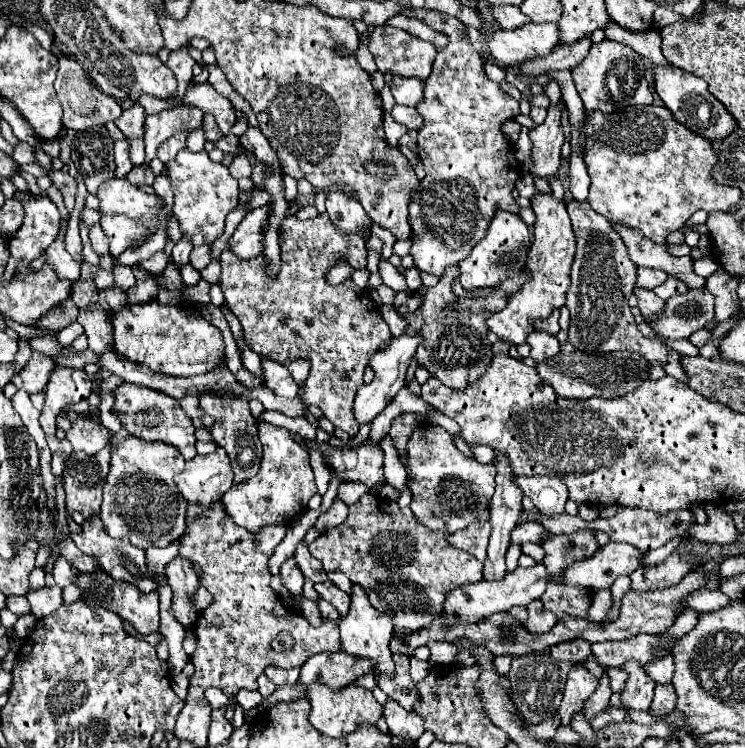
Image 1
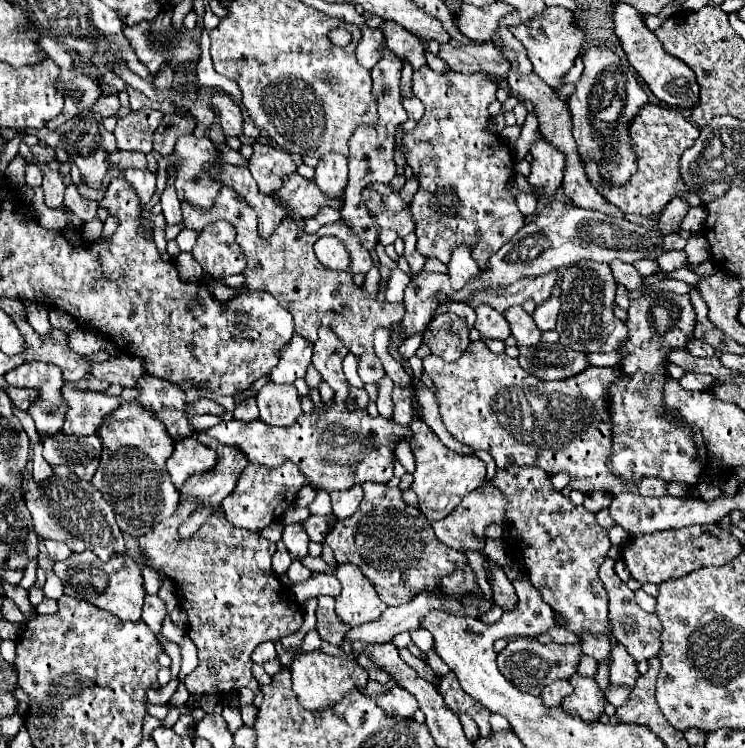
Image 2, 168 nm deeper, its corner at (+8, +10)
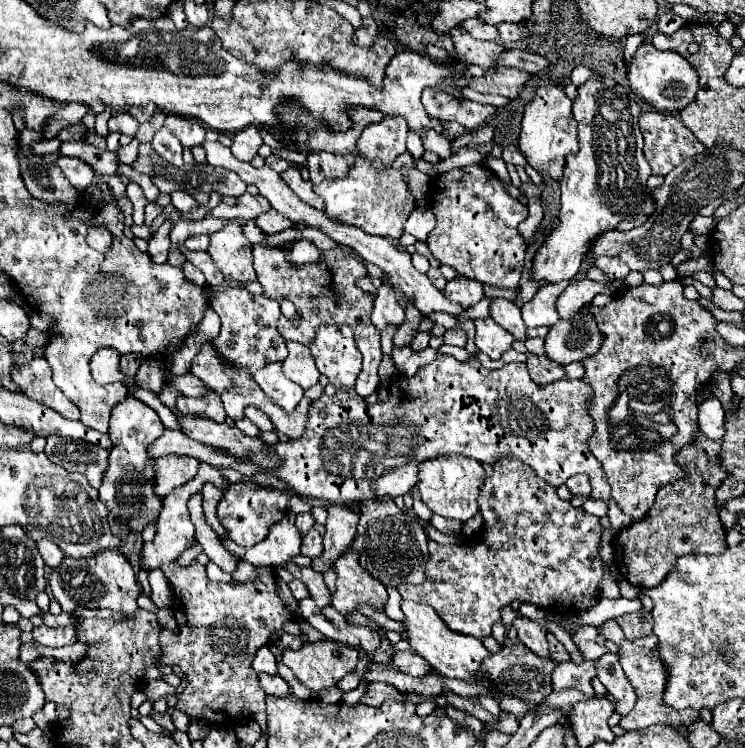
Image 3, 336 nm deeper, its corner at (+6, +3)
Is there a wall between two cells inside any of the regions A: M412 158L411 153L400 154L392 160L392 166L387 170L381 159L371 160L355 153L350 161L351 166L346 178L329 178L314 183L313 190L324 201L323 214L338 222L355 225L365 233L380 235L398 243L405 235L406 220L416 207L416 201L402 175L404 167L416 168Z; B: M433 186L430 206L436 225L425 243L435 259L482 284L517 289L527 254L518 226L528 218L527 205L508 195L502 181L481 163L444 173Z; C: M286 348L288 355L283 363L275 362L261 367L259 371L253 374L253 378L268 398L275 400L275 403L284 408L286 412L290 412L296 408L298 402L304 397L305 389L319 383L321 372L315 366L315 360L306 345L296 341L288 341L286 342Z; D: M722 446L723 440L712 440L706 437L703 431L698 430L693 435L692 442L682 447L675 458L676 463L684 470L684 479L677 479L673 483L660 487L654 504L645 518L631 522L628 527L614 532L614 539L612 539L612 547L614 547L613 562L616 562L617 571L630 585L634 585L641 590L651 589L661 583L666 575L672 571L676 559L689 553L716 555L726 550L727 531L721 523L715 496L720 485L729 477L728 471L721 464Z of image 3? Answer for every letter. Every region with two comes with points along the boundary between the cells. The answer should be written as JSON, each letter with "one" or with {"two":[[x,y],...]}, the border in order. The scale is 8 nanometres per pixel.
{"A":"one","B":"one","C":{"two":[[282,363],[282,372],[304,390]]},"D":"one"}

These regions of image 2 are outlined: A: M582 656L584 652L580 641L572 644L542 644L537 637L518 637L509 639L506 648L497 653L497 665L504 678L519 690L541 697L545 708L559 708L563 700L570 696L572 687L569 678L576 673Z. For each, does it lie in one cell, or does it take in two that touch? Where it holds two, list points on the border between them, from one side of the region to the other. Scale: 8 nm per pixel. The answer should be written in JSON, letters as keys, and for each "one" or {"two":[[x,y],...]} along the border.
{"A":{"two":[[568,679],[549,683],[541,691],[541,696]]}}

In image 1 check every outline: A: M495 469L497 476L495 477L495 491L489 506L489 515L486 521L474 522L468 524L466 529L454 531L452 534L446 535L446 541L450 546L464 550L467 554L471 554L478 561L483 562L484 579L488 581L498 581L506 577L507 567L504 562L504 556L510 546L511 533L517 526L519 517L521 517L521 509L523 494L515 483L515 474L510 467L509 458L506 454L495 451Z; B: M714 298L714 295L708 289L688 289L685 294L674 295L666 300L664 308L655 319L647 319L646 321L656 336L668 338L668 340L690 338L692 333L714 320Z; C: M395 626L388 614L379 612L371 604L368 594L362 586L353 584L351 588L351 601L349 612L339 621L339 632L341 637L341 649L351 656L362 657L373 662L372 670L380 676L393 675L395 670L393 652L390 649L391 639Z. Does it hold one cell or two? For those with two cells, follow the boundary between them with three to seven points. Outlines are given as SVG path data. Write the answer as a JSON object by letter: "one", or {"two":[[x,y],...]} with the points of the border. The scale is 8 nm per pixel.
{"A":{"two":[[488,518],[490,533],[486,546],[486,557],[483,563]]},"B":"one","C":"one"}

